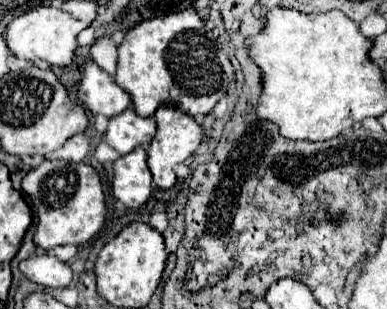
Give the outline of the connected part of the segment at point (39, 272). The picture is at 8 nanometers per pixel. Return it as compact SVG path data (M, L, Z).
M53 254L31 256L23 260L19 268L31 282L37 282L45 288L63 288L69 286L69 282L73 280L71 266L67 262L61 262Z

